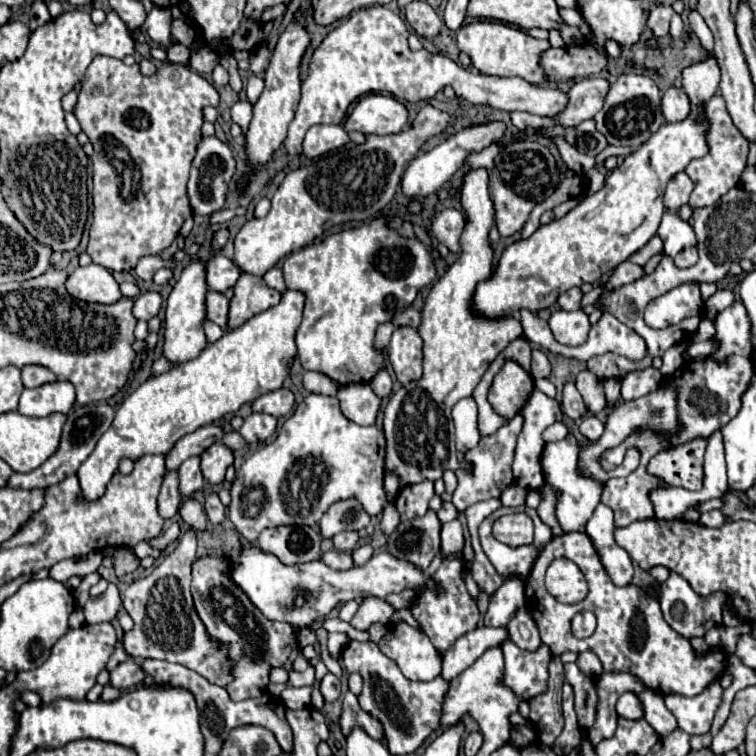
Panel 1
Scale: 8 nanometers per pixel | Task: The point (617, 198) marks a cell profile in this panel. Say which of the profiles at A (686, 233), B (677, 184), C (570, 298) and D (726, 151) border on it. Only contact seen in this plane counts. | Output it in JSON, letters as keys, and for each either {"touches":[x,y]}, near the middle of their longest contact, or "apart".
{"A":{"touches":[660,221]},"B":{"touches":[665,188]},"C":{"touches":[566,290]},"D":{"touches":[706,139]}}

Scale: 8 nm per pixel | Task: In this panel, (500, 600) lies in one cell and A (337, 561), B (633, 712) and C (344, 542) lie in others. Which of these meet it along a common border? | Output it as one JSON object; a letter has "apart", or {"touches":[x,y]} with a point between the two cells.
{"A":"apart","B":"apart","C":"apart"}

